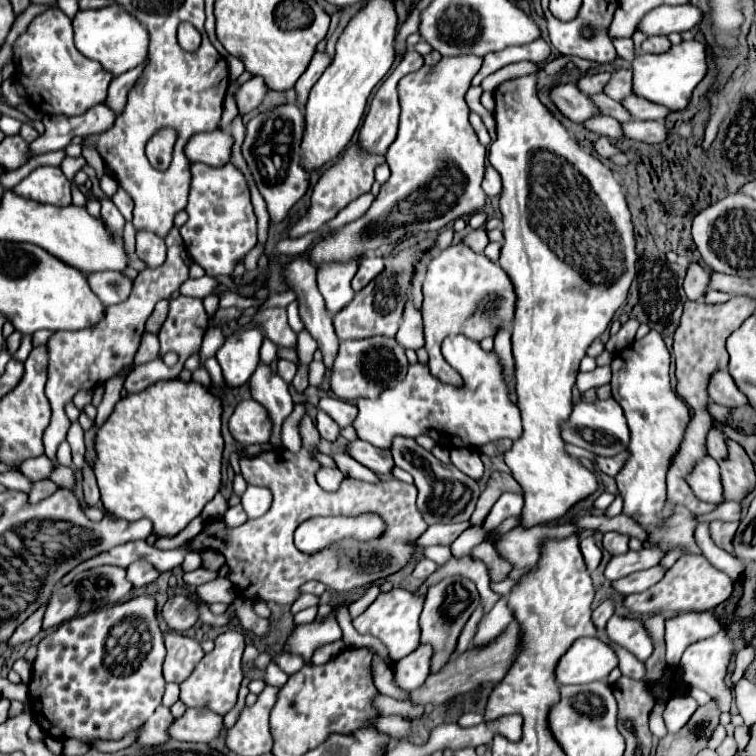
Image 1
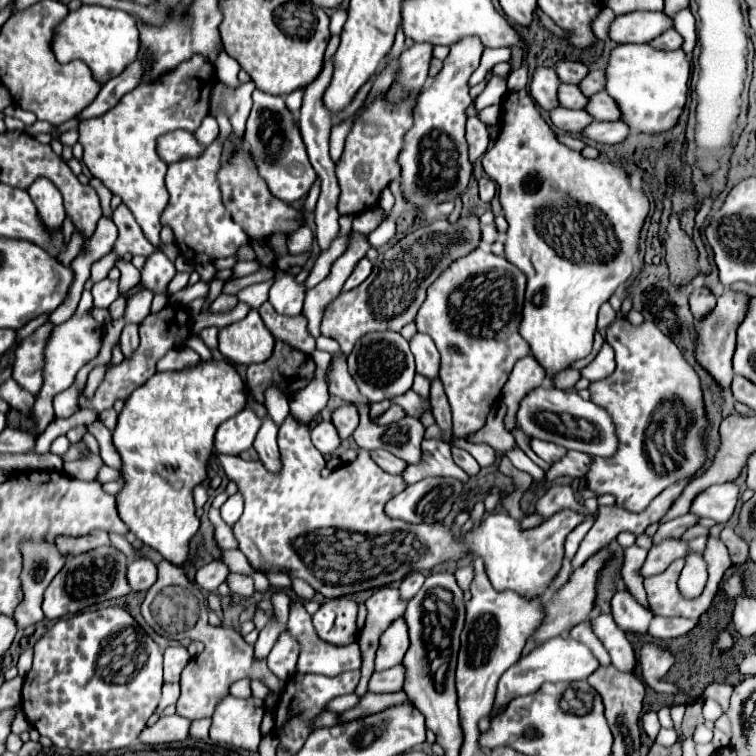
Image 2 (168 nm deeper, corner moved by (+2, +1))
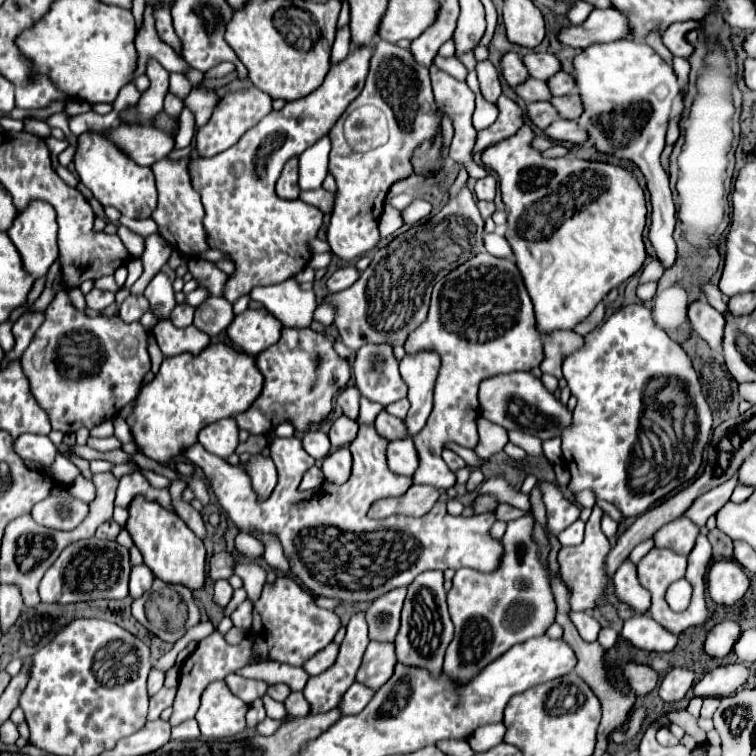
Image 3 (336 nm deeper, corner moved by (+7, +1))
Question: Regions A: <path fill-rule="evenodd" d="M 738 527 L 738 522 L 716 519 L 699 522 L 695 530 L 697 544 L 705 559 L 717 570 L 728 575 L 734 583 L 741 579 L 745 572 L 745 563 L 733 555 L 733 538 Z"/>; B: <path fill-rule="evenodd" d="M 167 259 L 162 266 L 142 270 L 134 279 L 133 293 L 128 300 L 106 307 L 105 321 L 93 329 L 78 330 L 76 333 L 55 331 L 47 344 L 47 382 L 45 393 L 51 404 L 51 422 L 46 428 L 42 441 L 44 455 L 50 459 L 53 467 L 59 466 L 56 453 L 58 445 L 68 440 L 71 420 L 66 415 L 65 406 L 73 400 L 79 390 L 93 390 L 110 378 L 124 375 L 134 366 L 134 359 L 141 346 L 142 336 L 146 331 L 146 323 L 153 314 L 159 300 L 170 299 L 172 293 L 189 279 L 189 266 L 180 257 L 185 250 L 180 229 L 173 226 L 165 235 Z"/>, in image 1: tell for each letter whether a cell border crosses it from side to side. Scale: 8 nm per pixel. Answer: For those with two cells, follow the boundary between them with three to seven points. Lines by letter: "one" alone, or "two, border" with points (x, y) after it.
A: two, border (711, 521), (709, 523), (711, 538), (719, 546), (732, 553)
B: one

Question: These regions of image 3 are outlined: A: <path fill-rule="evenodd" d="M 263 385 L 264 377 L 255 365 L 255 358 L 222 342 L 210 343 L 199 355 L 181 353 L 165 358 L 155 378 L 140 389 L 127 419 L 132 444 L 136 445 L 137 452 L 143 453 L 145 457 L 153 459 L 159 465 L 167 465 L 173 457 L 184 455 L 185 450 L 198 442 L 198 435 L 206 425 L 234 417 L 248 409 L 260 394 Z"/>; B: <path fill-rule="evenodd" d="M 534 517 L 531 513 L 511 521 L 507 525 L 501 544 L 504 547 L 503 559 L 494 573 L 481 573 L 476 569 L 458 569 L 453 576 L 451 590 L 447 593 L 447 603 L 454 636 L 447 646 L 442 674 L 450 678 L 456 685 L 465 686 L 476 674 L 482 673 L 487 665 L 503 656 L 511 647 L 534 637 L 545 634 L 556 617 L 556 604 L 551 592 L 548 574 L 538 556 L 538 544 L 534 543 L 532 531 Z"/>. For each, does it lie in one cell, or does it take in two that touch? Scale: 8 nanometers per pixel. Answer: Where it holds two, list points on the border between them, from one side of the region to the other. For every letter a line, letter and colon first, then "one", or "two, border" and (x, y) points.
A: one
B: one

